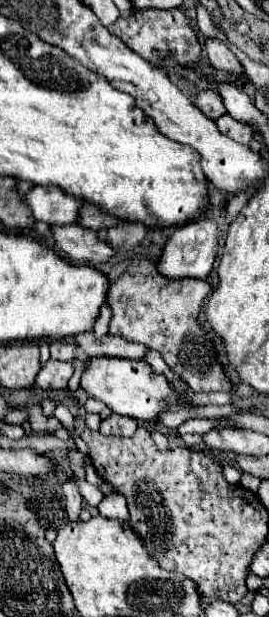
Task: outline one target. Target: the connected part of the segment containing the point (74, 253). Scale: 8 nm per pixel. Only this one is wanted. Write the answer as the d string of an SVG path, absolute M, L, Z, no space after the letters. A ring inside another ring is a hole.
M76 224L52 226L52 236L58 246L68 258L72 260L86 260L86 262L104 262L108 260L114 250L96 238L96 232L84 230Z

